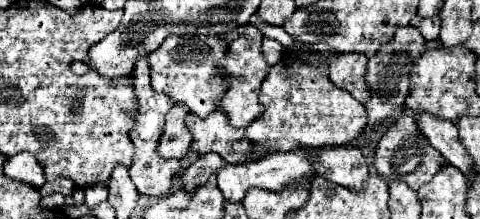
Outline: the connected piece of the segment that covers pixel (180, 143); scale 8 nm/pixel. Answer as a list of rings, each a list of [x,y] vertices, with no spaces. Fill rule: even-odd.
[[[179,105],[169,109],[157,149],[163,159],[183,159],[187,155],[191,145],[191,133],[187,131],[187,127],[183,127],[183,119],[187,113],[189,111]]]

